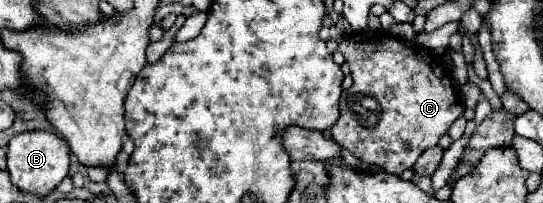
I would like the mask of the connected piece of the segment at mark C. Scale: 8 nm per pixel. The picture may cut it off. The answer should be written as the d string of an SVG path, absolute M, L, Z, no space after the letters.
M383 31L349 33L339 43L339 51L351 67L353 85L341 95L341 115L331 127L331 137L355 157L359 157L363 163L399 175L401 171L411 169L427 147L437 145L439 137L449 131L455 119L463 117L465 107L461 101L461 93L451 77L451 71L433 53L421 51L419 47L411 47Z

